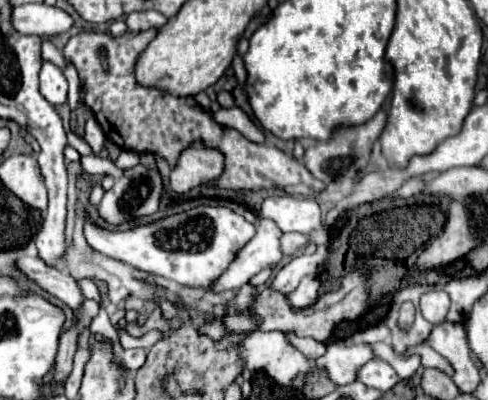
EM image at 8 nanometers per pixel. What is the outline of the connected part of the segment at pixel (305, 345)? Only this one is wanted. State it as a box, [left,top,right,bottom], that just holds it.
[286,333,326,357]

